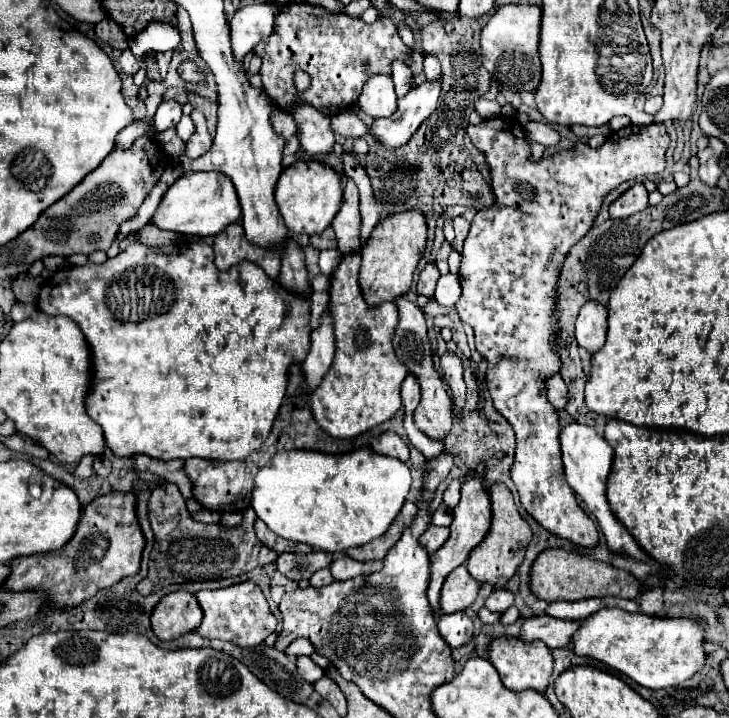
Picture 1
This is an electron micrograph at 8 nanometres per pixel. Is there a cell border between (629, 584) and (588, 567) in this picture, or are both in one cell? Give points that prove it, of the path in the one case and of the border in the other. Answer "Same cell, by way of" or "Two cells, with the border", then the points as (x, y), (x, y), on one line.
Same cell, by way of (606, 580)

